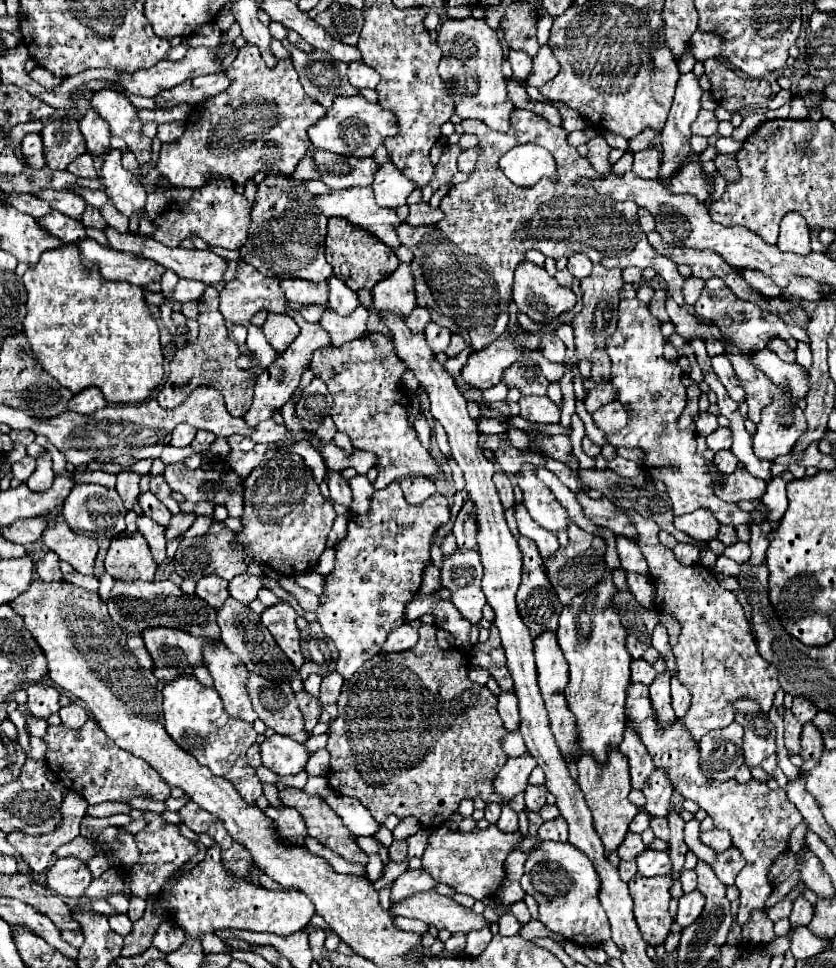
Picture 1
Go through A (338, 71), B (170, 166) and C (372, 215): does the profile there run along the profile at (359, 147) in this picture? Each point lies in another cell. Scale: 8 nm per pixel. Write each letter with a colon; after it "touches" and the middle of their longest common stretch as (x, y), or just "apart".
A: touches (332, 101)
B: touches (311, 125)
C: apart

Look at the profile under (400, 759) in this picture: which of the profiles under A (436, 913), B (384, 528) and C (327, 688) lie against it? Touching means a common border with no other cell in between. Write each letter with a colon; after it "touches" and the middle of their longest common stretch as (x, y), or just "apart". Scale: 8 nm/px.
A: apart
B: touches (361, 665)
C: touches (340, 690)

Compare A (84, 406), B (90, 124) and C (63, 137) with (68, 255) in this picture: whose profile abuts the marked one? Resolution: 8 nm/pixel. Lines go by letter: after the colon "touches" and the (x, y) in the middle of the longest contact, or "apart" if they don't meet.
A: touches (98, 389)
B: apart
C: apart

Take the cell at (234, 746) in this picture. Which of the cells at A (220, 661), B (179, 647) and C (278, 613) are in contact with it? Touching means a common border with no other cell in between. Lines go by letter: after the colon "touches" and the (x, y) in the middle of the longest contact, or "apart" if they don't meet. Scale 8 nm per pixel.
A: touches (226, 710)
B: touches (178, 676)
C: apart

